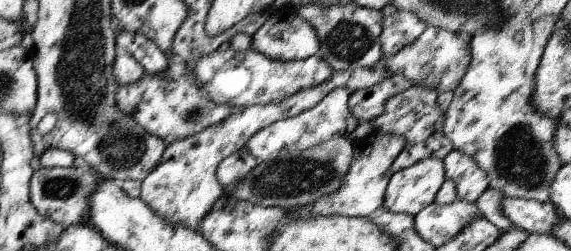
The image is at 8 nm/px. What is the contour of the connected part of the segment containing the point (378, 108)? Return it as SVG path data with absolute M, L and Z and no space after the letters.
M394 73L371 88L353 91L348 98L350 111L360 123L371 122L384 113L387 100L412 86L414 85L409 79Z

